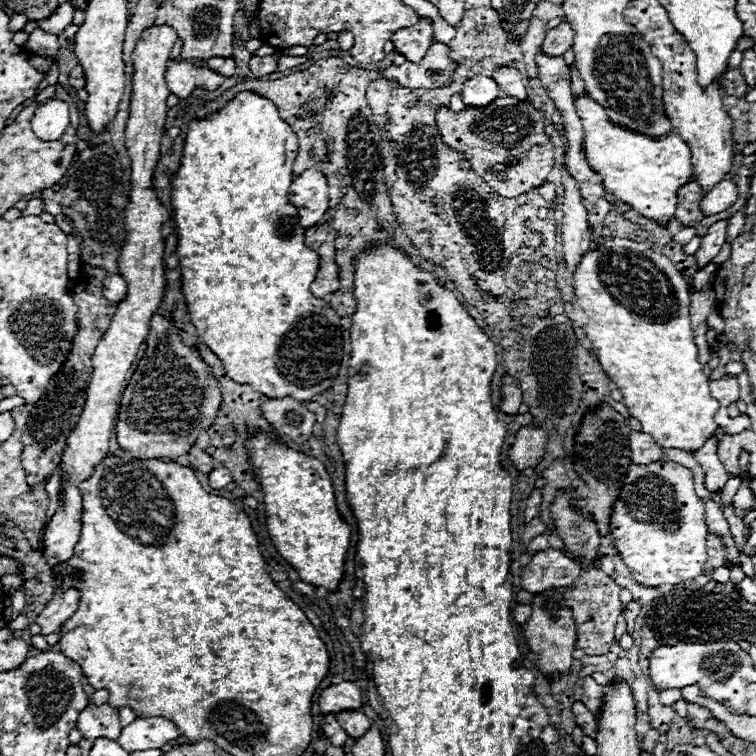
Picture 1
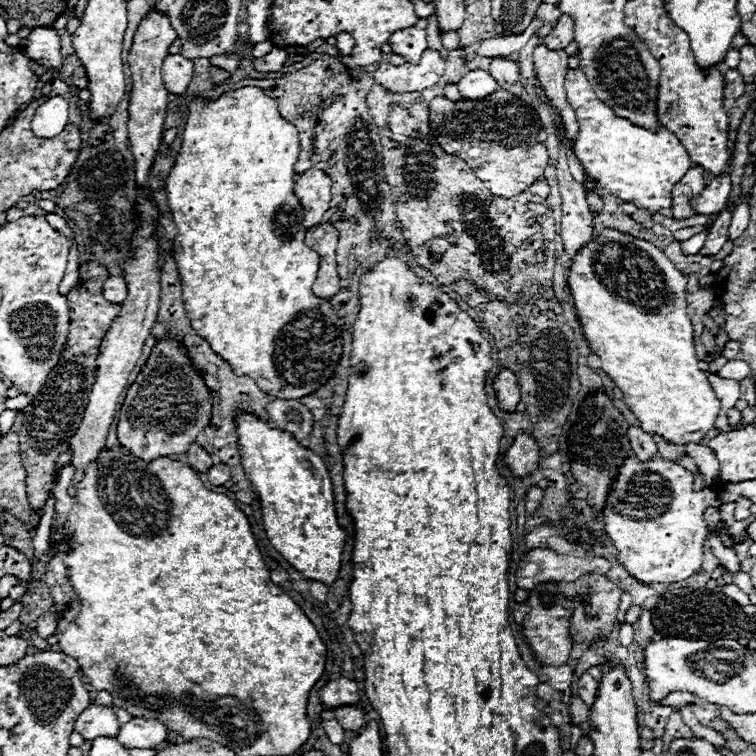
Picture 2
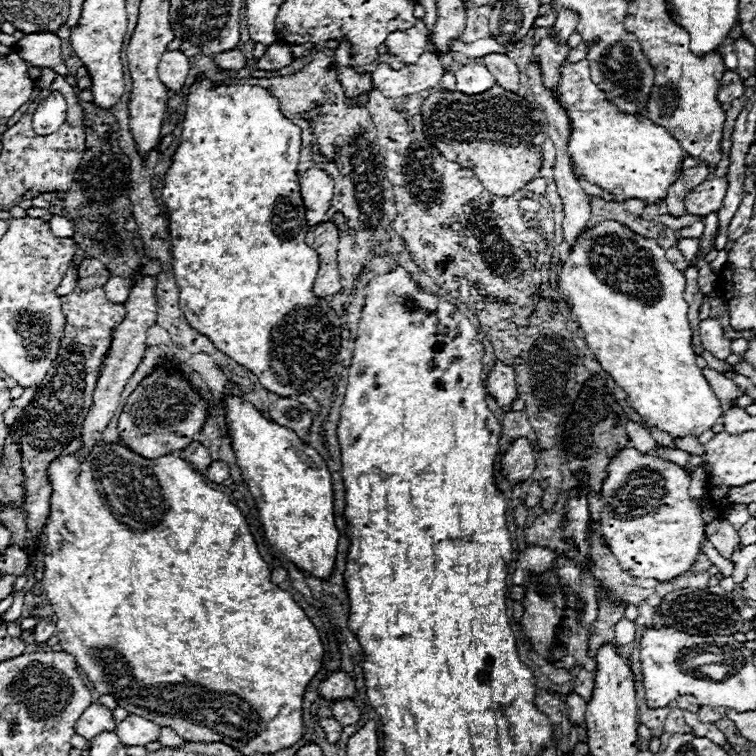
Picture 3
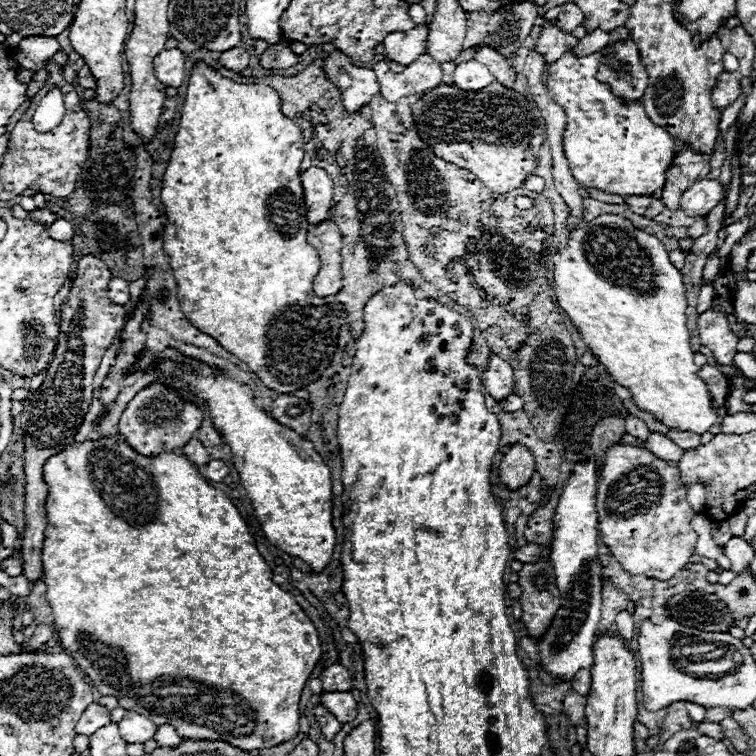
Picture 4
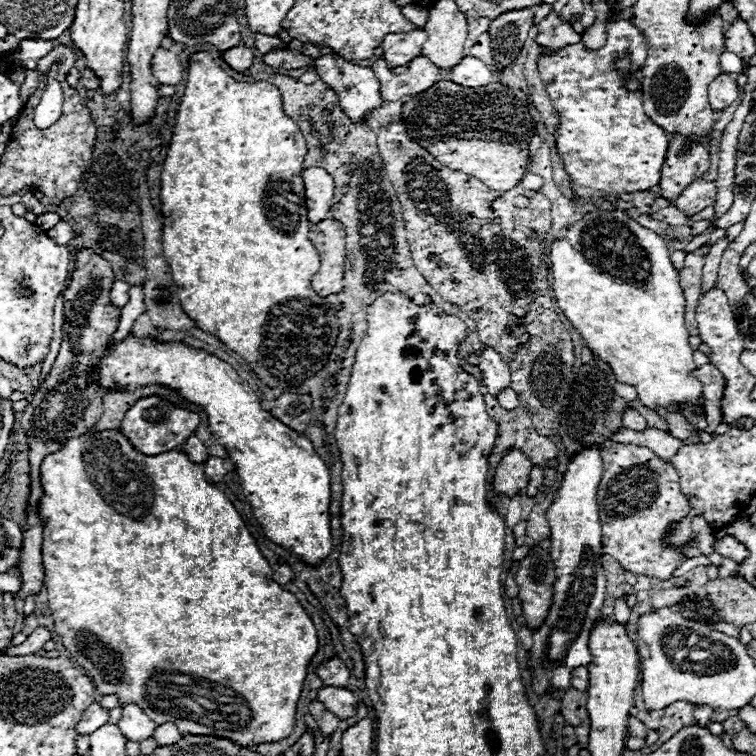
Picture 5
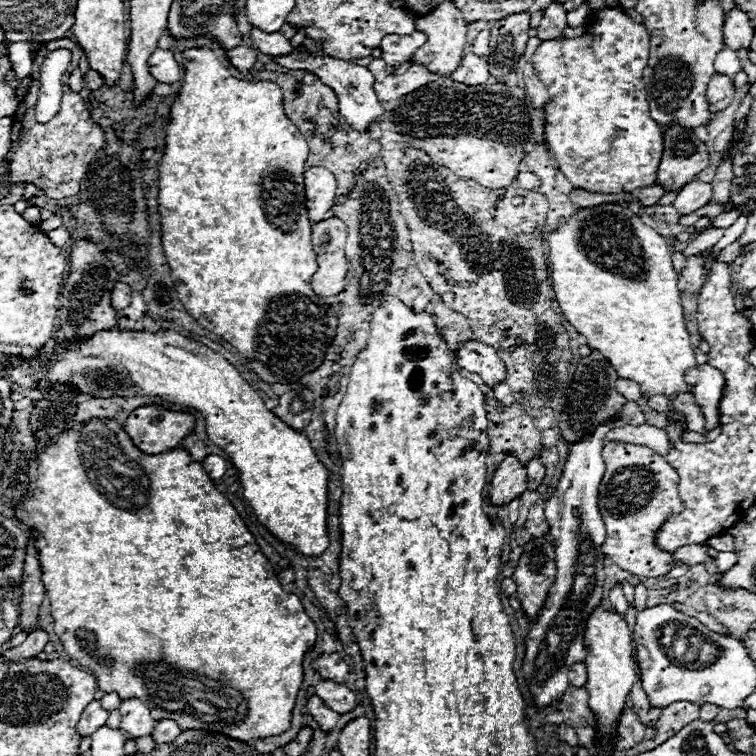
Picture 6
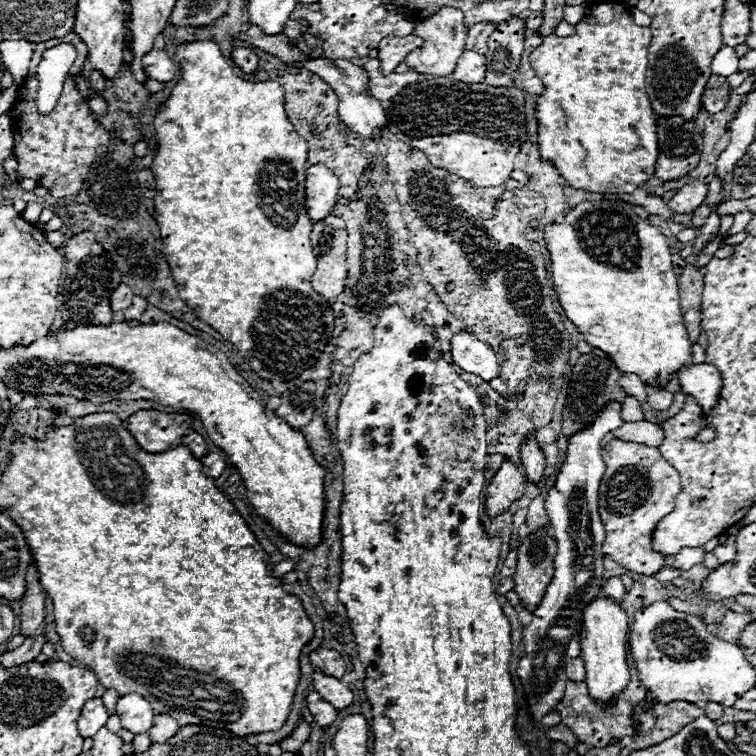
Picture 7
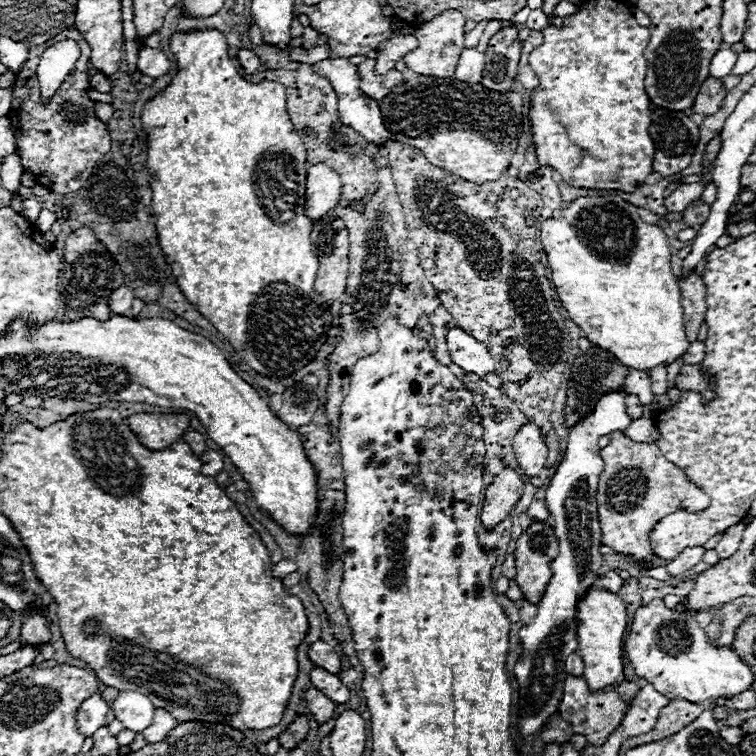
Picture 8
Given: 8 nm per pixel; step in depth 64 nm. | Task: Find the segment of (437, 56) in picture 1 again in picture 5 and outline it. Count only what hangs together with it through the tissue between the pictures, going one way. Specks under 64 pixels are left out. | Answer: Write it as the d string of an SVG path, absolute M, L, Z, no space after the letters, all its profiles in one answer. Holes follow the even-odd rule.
M422 56L412 60L404 74L390 72L382 58L372 64L372 70L380 82L380 96L384 102L396 102L402 96L424 92L426 88L440 80L440 70L436 70L436 66Z

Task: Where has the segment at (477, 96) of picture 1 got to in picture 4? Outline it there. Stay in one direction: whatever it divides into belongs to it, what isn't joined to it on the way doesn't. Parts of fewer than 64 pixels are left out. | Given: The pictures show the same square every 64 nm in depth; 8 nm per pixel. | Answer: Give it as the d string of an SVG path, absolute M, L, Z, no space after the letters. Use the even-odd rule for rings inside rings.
M478 60L460 62L454 70L454 86L462 88L462 90L480 90L492 82L494 82L494 76Z

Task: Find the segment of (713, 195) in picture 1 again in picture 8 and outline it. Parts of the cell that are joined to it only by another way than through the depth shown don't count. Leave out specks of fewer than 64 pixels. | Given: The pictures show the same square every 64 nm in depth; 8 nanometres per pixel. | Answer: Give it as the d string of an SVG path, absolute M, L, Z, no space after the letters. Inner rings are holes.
M694 182L694 184L680 184L666 200L664 206L668 208L668 212L682 212L690 202L698 200L704 192L704 184Z

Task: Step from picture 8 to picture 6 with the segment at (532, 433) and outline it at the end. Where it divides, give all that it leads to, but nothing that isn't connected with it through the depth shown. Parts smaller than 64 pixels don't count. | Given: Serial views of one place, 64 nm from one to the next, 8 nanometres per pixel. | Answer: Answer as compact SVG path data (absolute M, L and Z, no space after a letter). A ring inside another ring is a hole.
M532 458L526 462L526 474L528 474L528 488L530 490L536 490L540 484L542 484L542 478L544 478L544 464L540 462L540 458Z

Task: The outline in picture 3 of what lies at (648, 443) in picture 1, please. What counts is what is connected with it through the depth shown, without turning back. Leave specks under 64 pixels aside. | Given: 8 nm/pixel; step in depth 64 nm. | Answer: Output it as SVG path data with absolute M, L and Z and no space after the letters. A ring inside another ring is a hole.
M628 420L626 432L628 432L630 444L632 444L636 450L640 450L640 452L644 452L644 454L652 452L652 448L654 448L654 438L650 436L650 432L648 432L640 422Z

